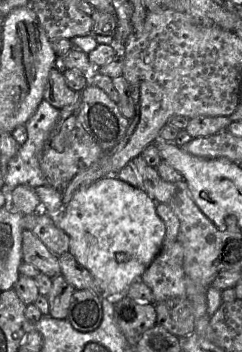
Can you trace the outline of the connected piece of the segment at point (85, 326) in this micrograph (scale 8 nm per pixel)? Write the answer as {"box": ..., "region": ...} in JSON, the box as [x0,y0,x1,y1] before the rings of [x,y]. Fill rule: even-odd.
{"box":[66,290,103,332],"region":[[[76,290],[66,320],[79,332],[97,329],[103,318],[102,300],[101,295],[90,290]]]}

